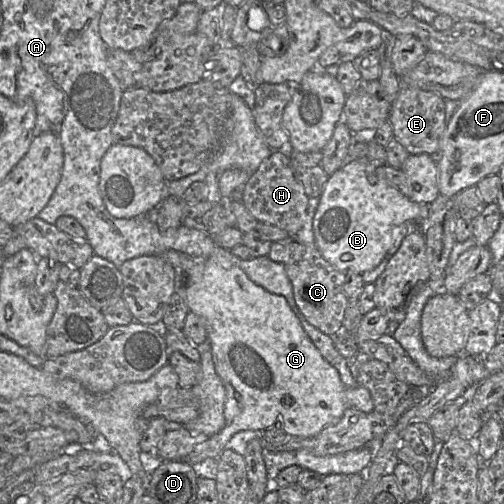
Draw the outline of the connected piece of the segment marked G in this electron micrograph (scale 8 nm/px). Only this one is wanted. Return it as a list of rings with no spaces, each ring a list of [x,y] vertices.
[[[208,258],[205,261],[193,265],[187,271],[185,301],[189,311],[204,321],[215,371],[226,391],[225,426],[206,441],[197,444],[185,461],[193,465],[208,458],[218,458],[227,442],[239,431],[264,432],[276,428],[287,436],[311,437],[337,423],[348,408],[346,387],[338,370],[324,359],[308,337],[285,297],[257,285],[238,267],[227,269],[216,259]]]

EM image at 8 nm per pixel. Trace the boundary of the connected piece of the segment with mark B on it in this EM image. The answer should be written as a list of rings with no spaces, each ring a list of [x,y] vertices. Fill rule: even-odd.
[[[358,159],[329,176],[313,219],[315,246],[335,269],[360,275],[377,267],[393,245],[394,230],[404,222],[428,217],[428,206],[411,201],[377,172],[368,159]]]

